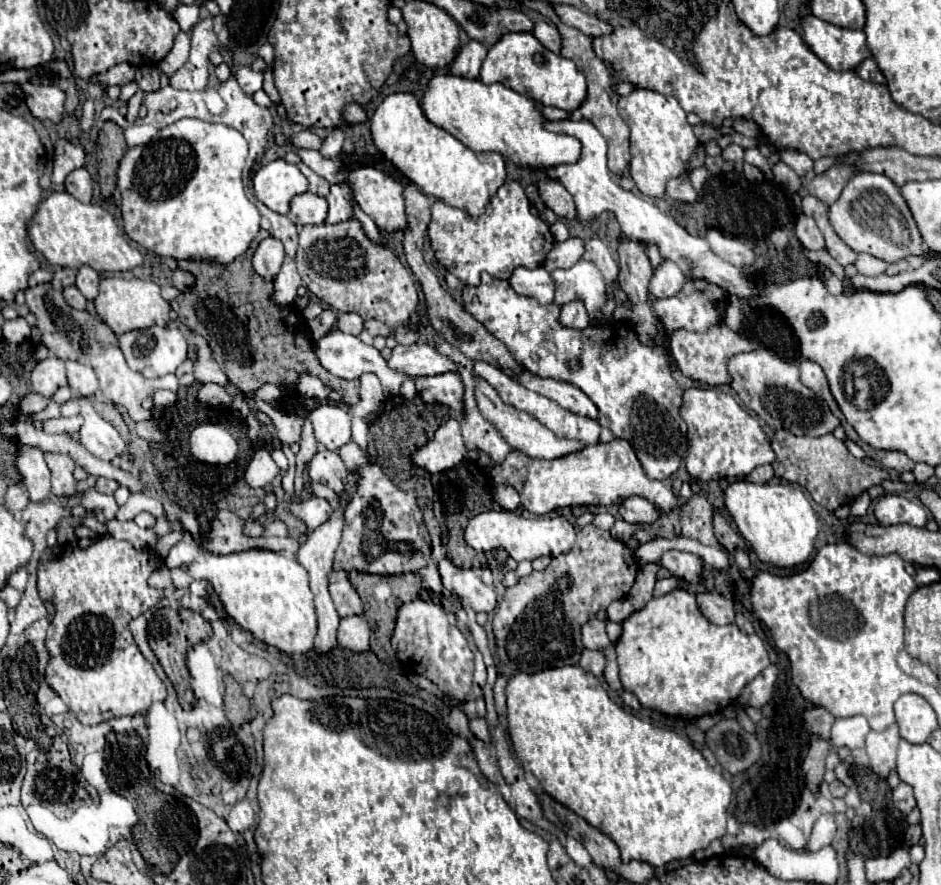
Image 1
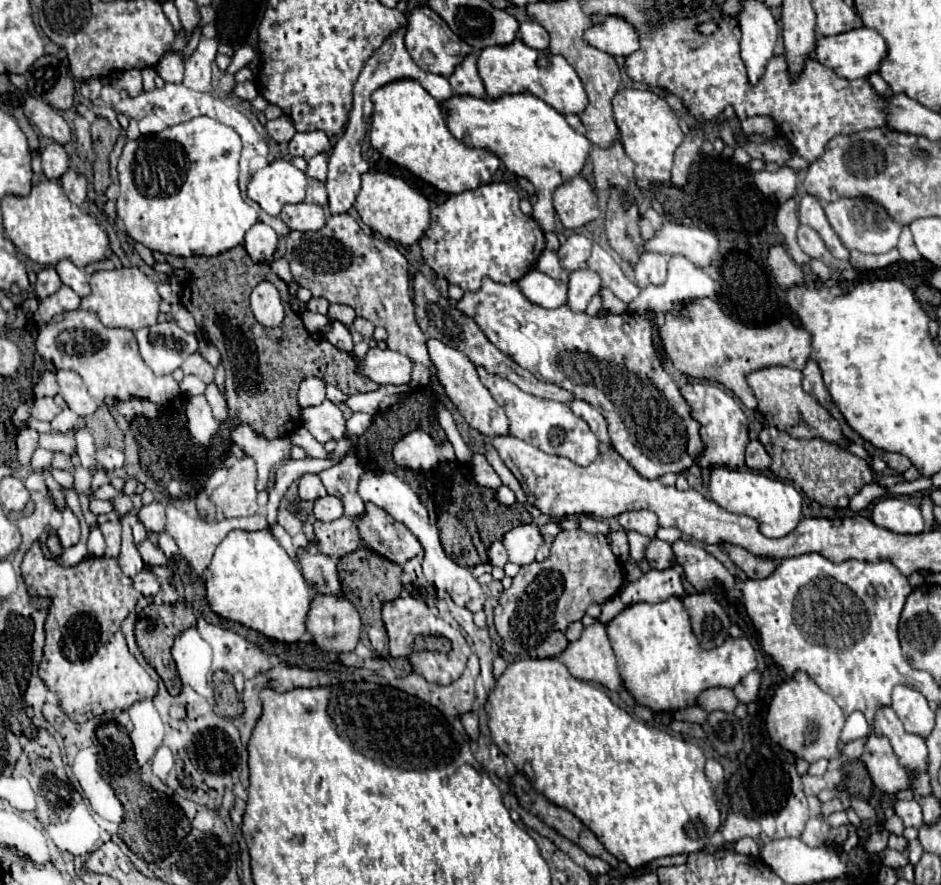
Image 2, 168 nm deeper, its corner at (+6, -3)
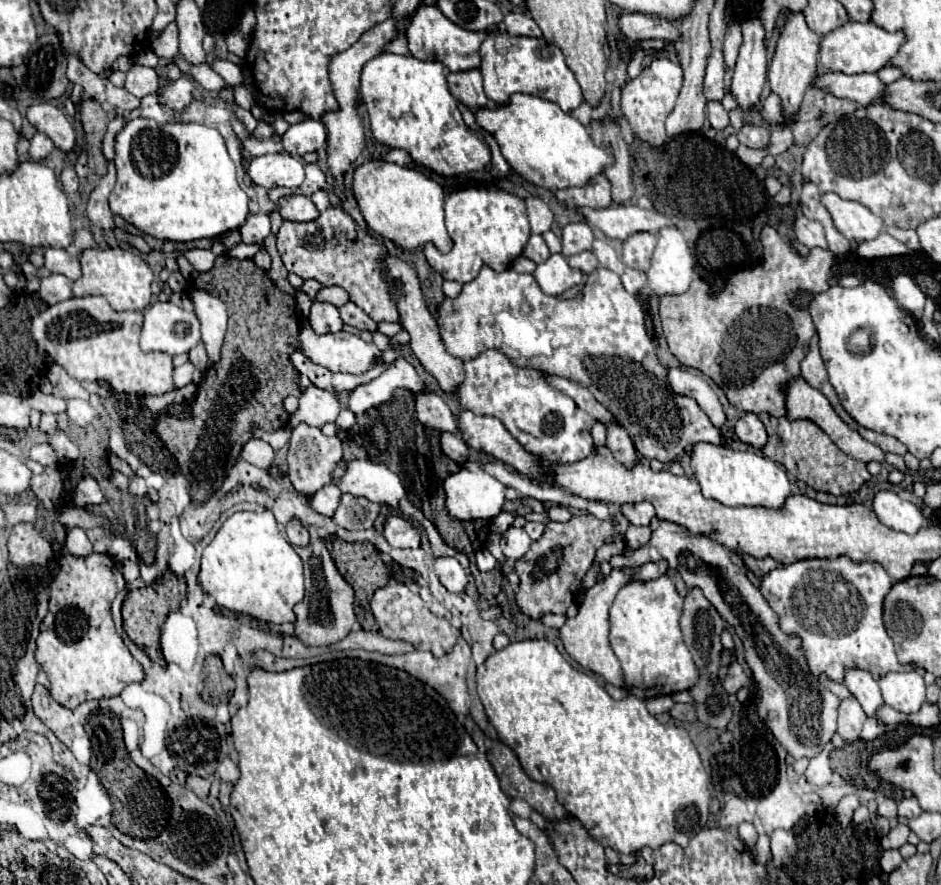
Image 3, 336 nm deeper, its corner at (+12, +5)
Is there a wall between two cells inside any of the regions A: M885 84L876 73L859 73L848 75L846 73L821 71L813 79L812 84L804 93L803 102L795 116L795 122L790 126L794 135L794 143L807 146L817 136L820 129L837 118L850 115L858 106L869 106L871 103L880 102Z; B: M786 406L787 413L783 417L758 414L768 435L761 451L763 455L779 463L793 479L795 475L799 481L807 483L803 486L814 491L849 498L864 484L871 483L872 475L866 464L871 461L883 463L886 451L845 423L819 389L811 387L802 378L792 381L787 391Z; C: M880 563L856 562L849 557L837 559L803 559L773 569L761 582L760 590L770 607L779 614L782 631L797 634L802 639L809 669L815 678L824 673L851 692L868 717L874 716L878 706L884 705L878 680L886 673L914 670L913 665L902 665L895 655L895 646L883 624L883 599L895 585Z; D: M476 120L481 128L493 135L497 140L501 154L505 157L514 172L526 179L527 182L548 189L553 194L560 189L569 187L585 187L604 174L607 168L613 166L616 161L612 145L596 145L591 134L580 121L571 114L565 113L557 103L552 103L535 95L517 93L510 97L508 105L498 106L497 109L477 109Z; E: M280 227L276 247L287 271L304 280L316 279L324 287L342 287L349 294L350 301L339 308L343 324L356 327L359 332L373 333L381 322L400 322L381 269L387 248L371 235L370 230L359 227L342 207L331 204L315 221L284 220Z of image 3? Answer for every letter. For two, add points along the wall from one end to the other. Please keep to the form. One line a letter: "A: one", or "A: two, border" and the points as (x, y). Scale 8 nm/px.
A: two, border (812, 83), (822, 91), (848, 98), (858, 105)
B: two, border (785, 416), (790, 419), (809, 418), (845, 453), (861, 460), (865, 464)
C: two, border (877, 680), (866, 669), (849, 665), (843, 671), (841, 676), (842, 682)
D: one
E: two, border (350, 301), (358, 305), (377, 324)

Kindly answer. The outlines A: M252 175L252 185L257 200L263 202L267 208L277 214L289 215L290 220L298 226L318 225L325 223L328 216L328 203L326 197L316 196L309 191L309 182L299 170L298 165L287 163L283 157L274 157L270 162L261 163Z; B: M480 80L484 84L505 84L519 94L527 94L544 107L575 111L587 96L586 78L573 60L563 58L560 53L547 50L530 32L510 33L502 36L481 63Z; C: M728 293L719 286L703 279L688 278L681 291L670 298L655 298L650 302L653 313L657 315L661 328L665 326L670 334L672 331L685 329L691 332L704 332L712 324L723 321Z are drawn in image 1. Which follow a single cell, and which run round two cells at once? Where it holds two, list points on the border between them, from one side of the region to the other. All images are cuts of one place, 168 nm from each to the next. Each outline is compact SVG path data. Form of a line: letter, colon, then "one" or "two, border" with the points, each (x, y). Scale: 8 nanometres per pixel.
A: two, border (308, 191), (298, 193), (290, 201), (289, 214)
B: one
C: one

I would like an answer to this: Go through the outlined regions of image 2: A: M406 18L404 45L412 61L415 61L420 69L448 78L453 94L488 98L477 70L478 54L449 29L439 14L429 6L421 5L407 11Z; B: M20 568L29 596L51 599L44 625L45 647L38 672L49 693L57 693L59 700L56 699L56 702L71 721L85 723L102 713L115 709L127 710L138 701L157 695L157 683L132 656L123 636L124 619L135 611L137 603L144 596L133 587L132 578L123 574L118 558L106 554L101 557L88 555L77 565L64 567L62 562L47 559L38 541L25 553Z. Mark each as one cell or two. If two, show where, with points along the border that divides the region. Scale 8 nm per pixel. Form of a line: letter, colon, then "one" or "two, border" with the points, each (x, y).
A: two, border (472, 51), (458, 64), (447, 77)
B: one

